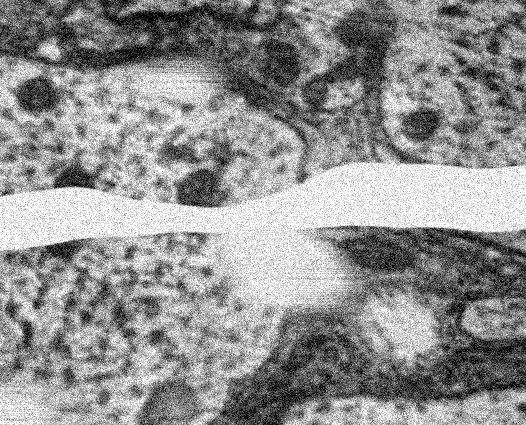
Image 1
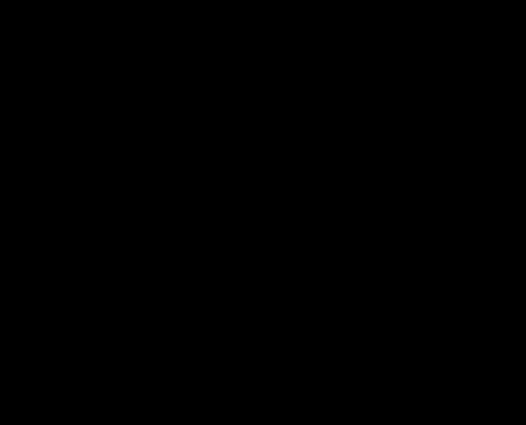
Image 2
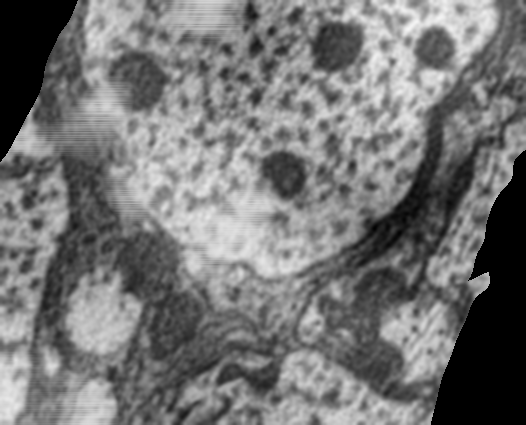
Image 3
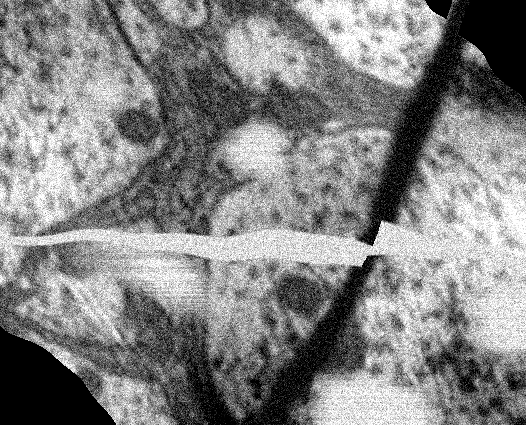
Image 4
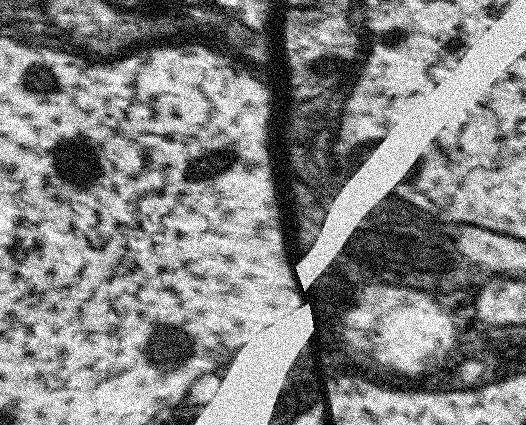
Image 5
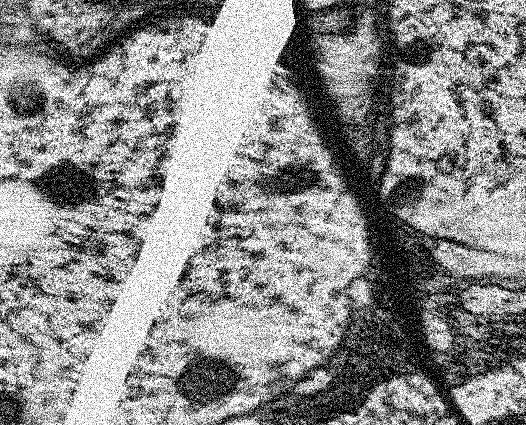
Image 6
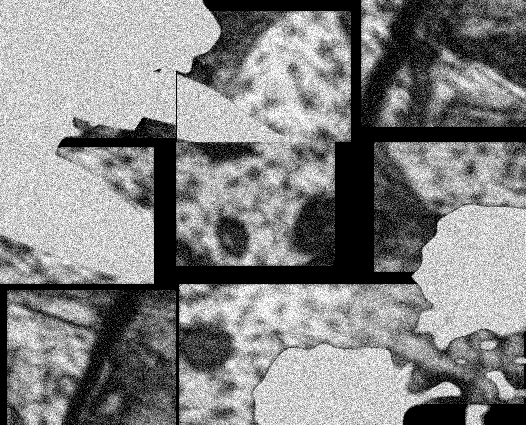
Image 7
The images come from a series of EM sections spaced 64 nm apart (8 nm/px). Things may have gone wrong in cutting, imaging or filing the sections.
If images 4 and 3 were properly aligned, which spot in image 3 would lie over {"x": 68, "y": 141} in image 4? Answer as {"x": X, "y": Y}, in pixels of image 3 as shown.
{"x": 306, "y": 421}

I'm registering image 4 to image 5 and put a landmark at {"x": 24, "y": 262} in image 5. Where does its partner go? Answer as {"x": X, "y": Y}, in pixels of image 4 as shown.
{"x": 440, "y": 345}

